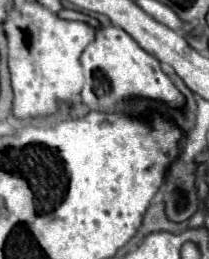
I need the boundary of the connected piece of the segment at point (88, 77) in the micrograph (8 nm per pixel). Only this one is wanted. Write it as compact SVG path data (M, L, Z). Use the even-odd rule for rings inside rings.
M109 24L109 26L99 26L95 30L95 40L81 54L81 66L85 76L81 100L91 108L111 108L115 102L123 98L133 98L133 96L163 100L173 108L181 108L185 104L183 94L161 70L159 60L153 58L149 52L145 52L119 26Z

